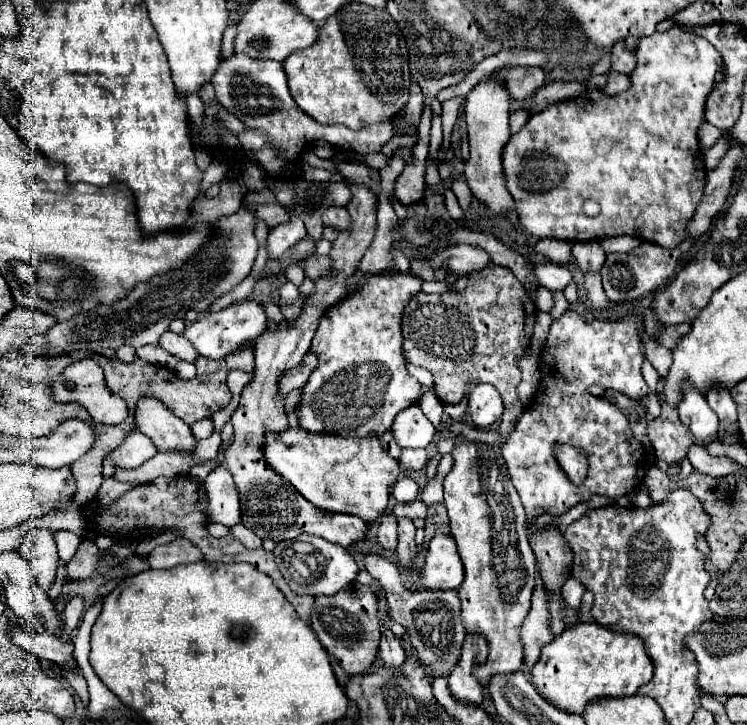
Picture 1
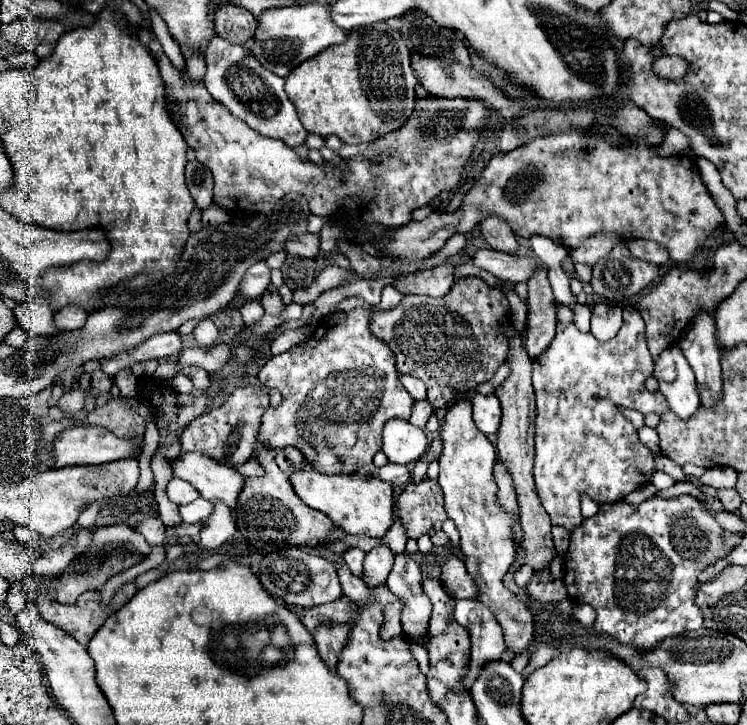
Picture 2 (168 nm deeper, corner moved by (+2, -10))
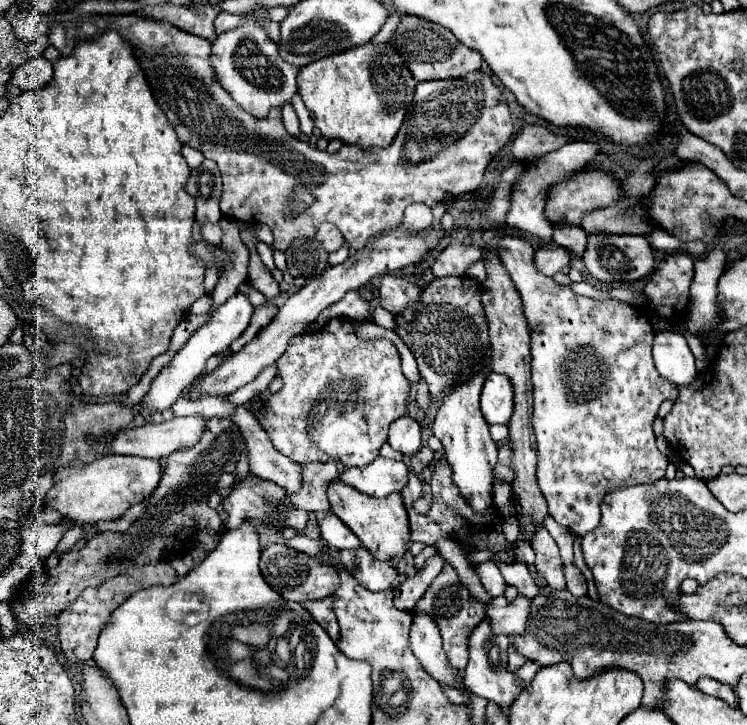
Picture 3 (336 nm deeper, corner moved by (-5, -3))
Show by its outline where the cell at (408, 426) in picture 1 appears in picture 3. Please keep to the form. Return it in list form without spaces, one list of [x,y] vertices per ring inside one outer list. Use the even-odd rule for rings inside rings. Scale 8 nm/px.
[[[408,415],[398,417],[390,425],[388,443],[392,445],[394,451],[400,451],[406,457],[414,455],[422,445],[422,427],[420,427],[420,423],[416,419],[408,417]]]

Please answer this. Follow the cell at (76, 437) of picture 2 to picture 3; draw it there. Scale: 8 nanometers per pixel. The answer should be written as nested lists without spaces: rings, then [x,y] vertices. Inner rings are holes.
[[[192,415],[192,417],[174,417],[170,421],[162,421],[162,423],[144,423],[142,427],[134,427],[128,431],[120,431],[112,443],[110,449],[112,453],[118,455],[136,455],[136,457],[148,457],[148,459],[160,459],[160,457],[168,457],[174,451],[180,449],[190,449],[194,447],[206,427],[206,417],[204,415]]]

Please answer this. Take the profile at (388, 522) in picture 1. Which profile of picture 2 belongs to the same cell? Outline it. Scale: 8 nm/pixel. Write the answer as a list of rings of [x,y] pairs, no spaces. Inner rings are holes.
[[[379,544],[375,546],[371,552],[367,552],[365,556],[365,576],[363,580],[375,588],[381,586],[385,582],[385,576],[389,574],[389,568],[393,566],[393,552],[387,544]]]

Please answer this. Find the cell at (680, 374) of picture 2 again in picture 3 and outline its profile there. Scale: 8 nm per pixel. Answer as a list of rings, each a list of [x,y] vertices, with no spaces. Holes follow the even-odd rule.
[[[656,333],[654,337],[654,365],[658,373],[676,385],[688,385],[696,377],[694,355],[680,333]]]

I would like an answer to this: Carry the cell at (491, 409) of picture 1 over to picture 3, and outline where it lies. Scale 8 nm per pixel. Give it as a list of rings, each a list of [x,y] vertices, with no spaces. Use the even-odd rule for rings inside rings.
[[[490,373],[484,389],[482,389],[482,413],[484,419],[494,425],[502,423],[508,425],[512,413],[514,413],[514,389],[512,381],[506,375],[500,373]]]

